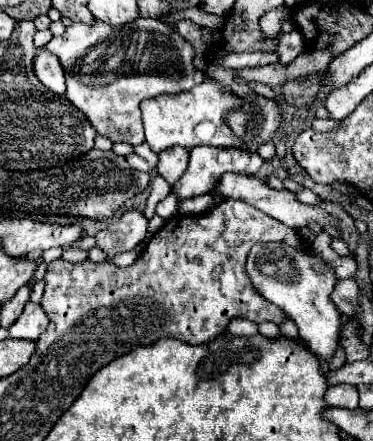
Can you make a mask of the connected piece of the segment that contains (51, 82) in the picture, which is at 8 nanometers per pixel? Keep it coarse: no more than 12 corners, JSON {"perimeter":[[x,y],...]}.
{"perimeter":[[40,52],[34,70],[54,94],[66,92],[66,74],[54,54]]}

